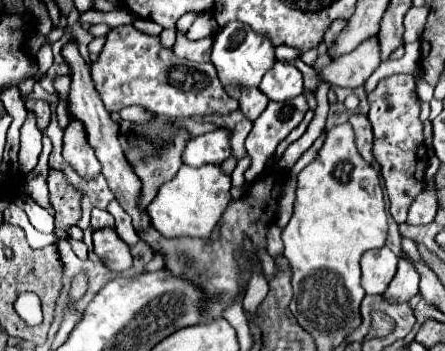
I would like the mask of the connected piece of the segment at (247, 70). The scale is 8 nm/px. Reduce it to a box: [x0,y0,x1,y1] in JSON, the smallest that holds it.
[211,20,275,86]

